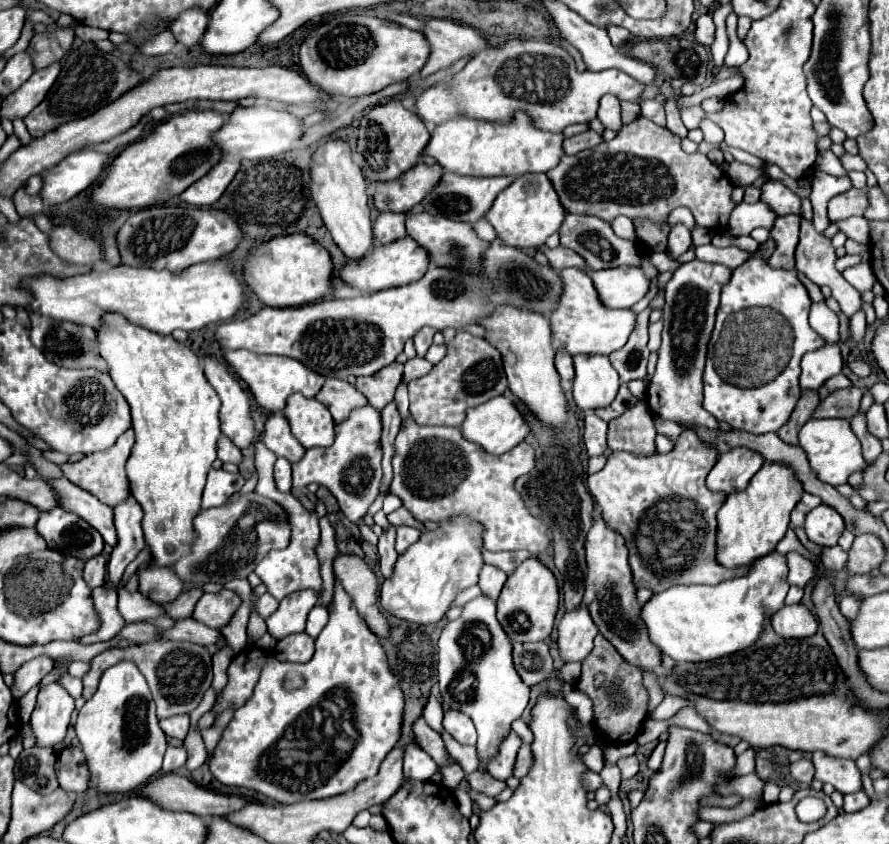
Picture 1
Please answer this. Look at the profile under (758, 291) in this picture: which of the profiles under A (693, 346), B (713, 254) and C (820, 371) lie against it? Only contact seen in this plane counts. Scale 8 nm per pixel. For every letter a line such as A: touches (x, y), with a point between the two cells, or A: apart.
A: touches (706, 352)
B: touches (745, 262)
C: touches (800, 364)

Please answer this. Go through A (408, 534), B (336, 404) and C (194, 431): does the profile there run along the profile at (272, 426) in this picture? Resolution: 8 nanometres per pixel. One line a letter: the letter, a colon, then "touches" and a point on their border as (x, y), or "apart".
A: apart
B: apart
C: apart

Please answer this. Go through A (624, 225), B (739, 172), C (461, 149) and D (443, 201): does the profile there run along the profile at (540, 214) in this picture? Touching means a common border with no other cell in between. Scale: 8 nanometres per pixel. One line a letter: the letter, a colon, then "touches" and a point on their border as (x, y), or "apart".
A: apart
B: apart
C: touches (530, 172)
D: touches (497, 195)

